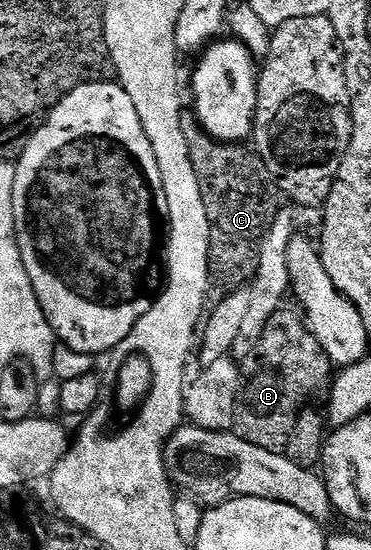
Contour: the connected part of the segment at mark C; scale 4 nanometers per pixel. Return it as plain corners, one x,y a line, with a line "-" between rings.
182,113
182,132
190,144
190,160
198,176
200,195
208,213
208,268
216,274
255,274
260,246
274,218
282,209
282,195
275,178
255,149
235,142
217,142
200,126
195,113

